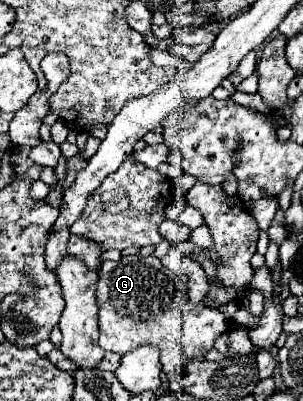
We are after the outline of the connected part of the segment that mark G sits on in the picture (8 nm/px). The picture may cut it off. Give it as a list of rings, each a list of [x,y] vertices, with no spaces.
[[[129,255],[119,261],[105,261],[99,269],[99,347],[125,355],[141,345],[155,345],[161,351],[163,371],[181,371],[189,361],[203,361],[213,343],[229,327],[221,311],[207,305],[193,305],[187,297],[187,275],[177,275],[163,267],[157,257]]]

